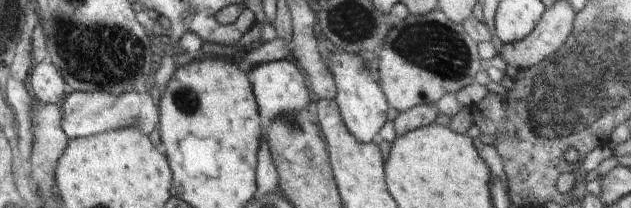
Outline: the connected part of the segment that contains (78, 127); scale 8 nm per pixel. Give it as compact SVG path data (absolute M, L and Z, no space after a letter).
M146 88L121 95L104 91L72 90L62 110L63 127L71 139L85 139L122 129L138 129L141 133L150 136L161 126L160 104L156 104L154 96Z

